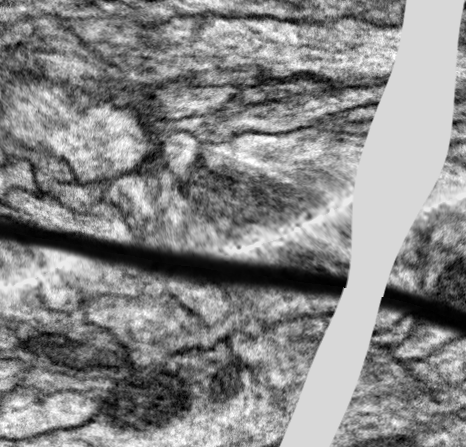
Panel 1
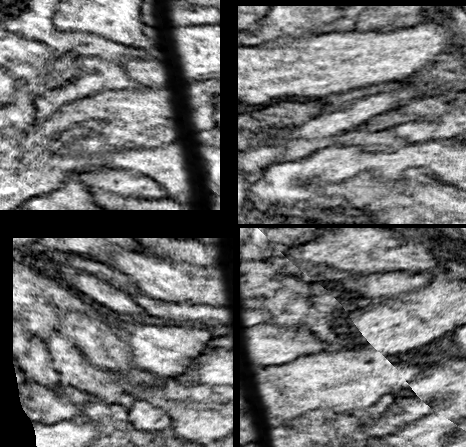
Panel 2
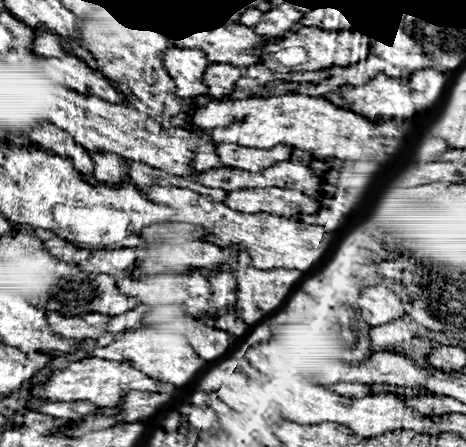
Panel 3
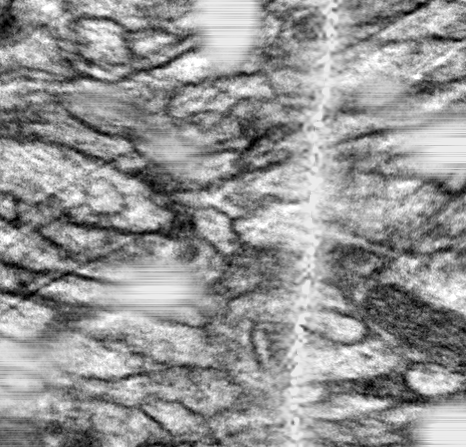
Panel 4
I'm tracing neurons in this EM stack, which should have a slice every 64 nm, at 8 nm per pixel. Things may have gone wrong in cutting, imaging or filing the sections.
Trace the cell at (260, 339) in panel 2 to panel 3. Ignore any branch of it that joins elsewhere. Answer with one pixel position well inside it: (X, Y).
(170, 358)

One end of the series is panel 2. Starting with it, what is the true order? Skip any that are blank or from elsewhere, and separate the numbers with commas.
2, 1, 4, 3

